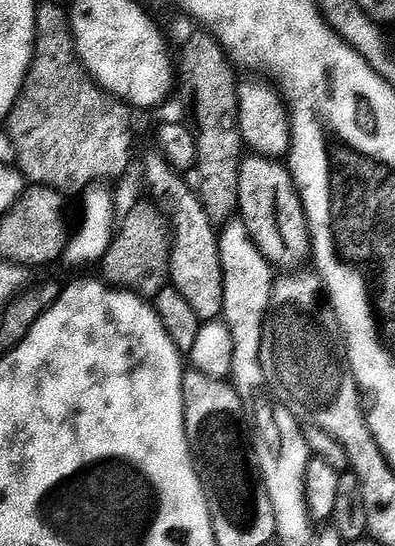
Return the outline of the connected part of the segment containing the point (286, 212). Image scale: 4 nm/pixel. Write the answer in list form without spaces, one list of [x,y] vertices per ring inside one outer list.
[[[249,154],[241,161],[238,177],[238,215],[243,219],[252,240],[265,256],[283,247],[304,247],[310,243],[308,218],[304,215],[304,202],[296,190],[291,170],[283,162],[265,155]]]

